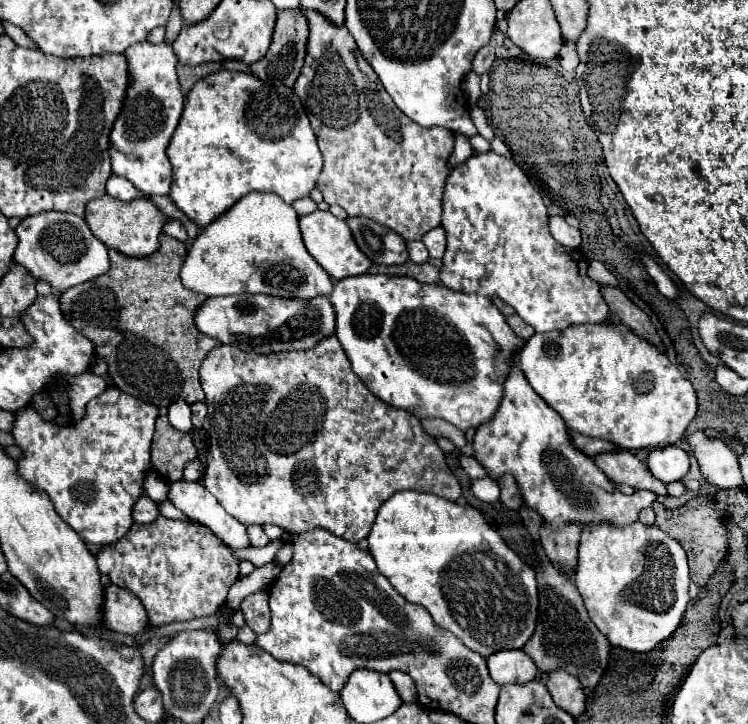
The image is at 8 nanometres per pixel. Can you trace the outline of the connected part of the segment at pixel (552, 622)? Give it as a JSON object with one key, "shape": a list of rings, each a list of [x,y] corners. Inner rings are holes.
{"shape":[[[545,557],[535,573],[539,583],[539,621],[533,637],[527,641],[523,651],[535,661],[539,671],[549,673],[561,667],[567,673],[575,675],[583,687],[593,689],[607,669],[611,645],[589,619],[583,599],[573,581],[563,577]]]}

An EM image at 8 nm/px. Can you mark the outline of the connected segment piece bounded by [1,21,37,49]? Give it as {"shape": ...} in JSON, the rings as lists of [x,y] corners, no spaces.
{"shape":[[[1,21],[1,25],[3,25],[5,33],[7,33],[17,45],[21,45],[21,47],[29,47],[29,49],[37,49],[37,45],[33,45],[33,41],[31,41],[19,27],[15,27],[15,25],[11,25],[11,23],[5,23],[5,21]]]}

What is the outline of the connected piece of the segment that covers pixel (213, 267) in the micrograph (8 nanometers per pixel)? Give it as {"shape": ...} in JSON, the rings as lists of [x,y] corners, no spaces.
{"shape":[[[255,191],[237,201],[211,227],[199,231],[181,267],[187,289],[207,297],[235,293],[265,293],[287,299],[329,295],[333,281],[309,255],[299,231],[299,215],[279,195]]]}

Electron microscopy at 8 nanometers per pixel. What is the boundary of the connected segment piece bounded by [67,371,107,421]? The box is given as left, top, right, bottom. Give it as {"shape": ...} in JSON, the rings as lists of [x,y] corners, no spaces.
{"shape":[[[89,371],[83,373],[77,381],[71,379],[67,393],[69,393],[69,399],[71,399],[71,417],[73,417],[73,421],[81,421],[85,417],[85,405],[93,397],[101,395],[105,389],[107,389],[105,377],[99,377],[99,375],[89,373]]]}

